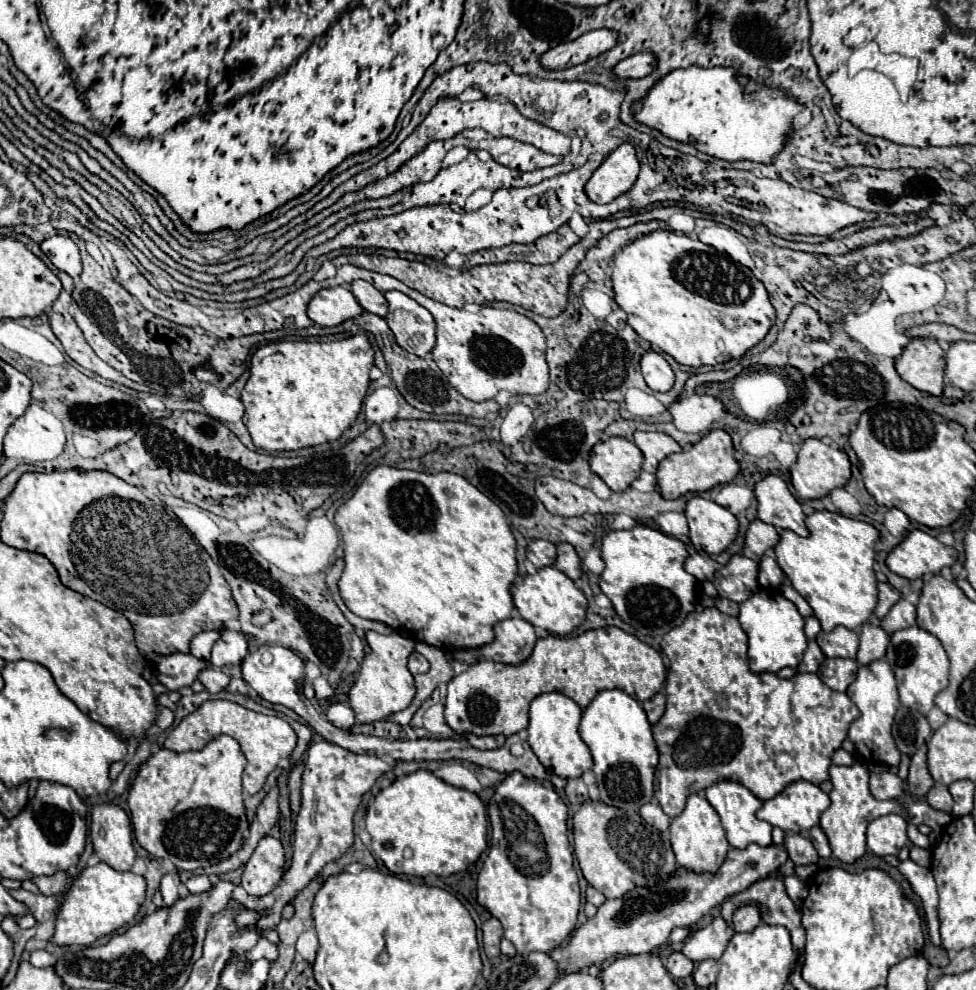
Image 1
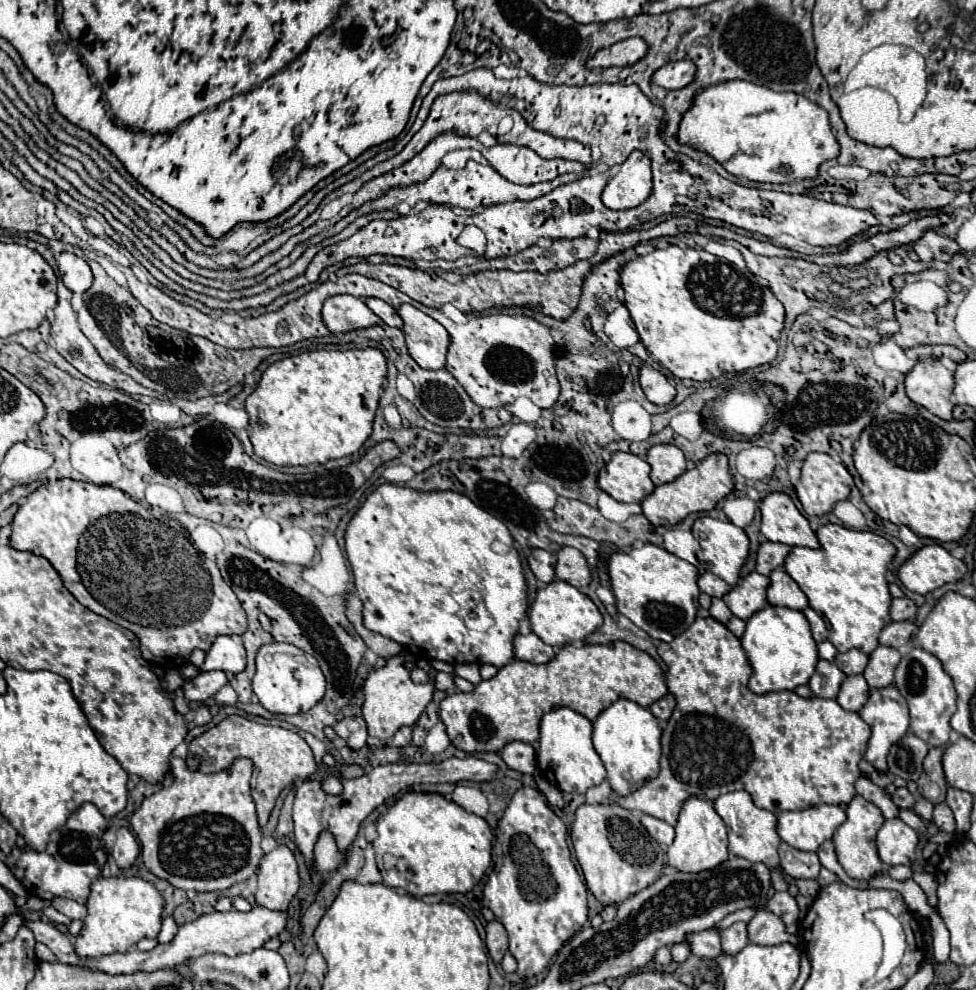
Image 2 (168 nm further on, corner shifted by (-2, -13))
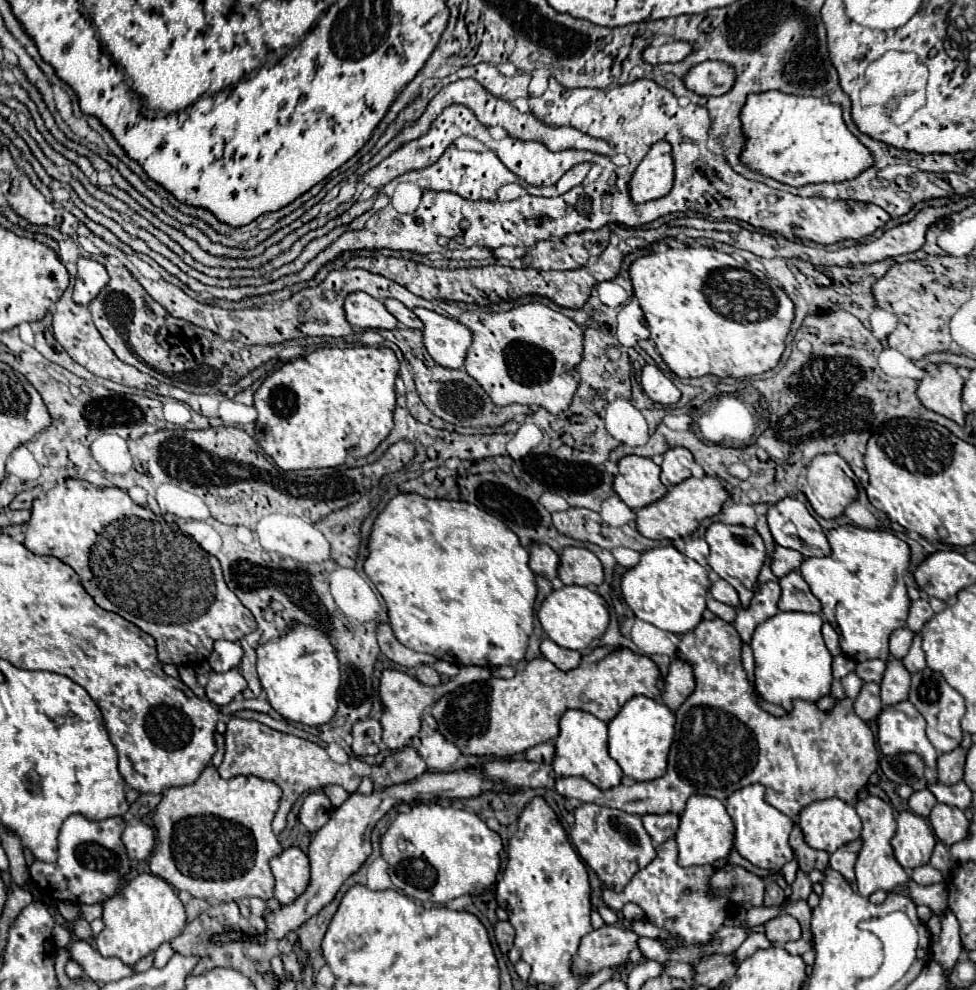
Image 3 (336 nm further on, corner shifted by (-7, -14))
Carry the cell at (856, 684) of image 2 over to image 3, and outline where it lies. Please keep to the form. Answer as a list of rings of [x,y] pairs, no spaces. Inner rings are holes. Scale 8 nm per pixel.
[[[865,683],[859,697],[855,699],[853,709],[863,721],[875,719],[883,709],[881,699],[879,699],[879,685],[877,683]]]

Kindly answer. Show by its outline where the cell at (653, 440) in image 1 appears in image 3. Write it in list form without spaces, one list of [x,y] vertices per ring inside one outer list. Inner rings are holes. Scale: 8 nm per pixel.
[[[673,447],[671,451],[665,453],[663,465],[661,465],[661,483],[667,489],[671,489],[673,485],[689,479],[691,463],[693,463],[693,455],[685,447]]]

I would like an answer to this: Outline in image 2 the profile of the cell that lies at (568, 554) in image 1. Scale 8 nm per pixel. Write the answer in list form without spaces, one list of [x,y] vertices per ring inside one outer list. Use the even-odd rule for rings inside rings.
[[[562,548],[558,552],[556,576],[578,590],[584,590],[590,584],[590,570],[584,556],[576,548]]]

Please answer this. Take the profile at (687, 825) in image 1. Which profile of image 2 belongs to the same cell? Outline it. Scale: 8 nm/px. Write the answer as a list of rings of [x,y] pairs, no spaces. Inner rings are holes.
[[[696,796],[686,800],[676,824],[676,838],[668,848],[668,864],[680,872],[704,872],[720,866],[726,860],[728,860],[728,840],[722,818],[716,814],[710,802]]]

